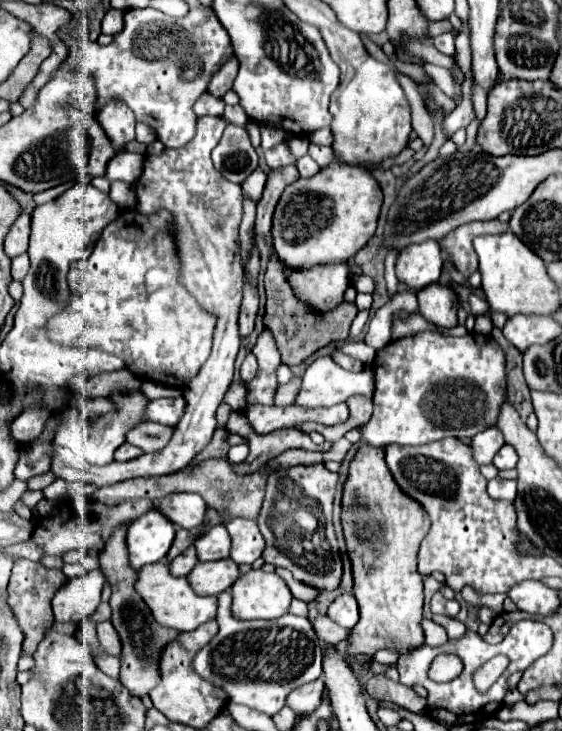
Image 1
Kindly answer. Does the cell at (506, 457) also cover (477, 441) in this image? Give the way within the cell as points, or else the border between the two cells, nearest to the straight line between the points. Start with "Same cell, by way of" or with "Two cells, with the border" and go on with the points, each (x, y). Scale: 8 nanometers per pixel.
Two cells, with the border (493, 463), (494, 456), (498, 453), (498, 450), (500, 450), (500, 448), (504, 446), (505, 443)

